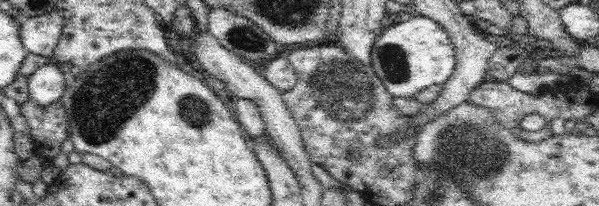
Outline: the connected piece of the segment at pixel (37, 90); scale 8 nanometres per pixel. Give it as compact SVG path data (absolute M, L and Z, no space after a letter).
M49 62L28 77L27 86L29 98L46 108L61 100L66 88L66 80L59 66Z

